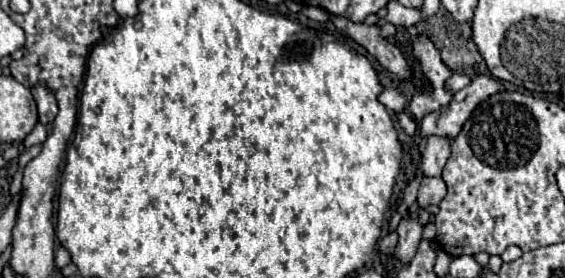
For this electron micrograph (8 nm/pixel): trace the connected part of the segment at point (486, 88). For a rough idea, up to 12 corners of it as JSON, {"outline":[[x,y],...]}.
{"outline":[[475,77],[447,107],[419,123],[421,137],[455,139],[477,103],[499,91],[493,77]]}

